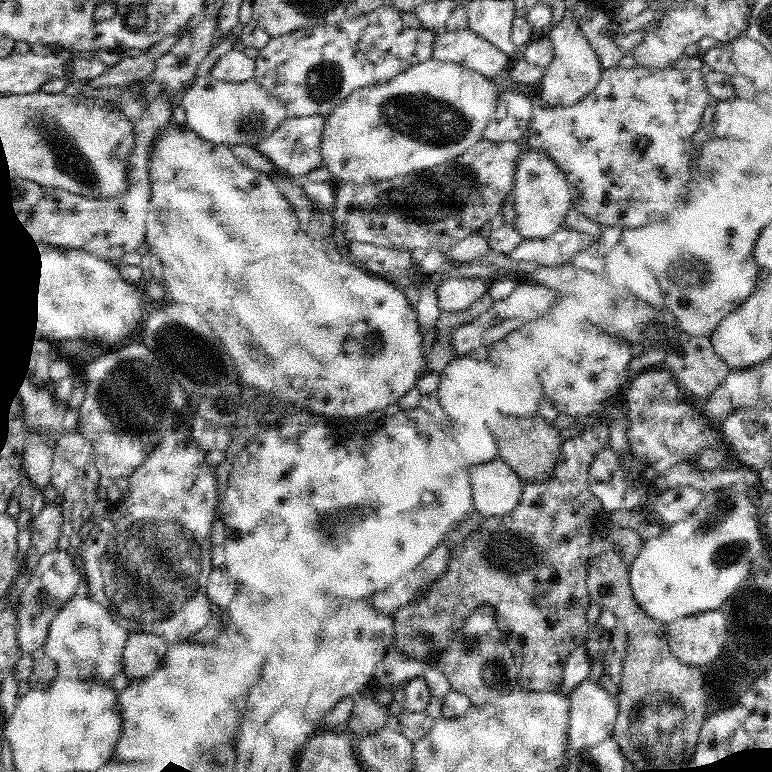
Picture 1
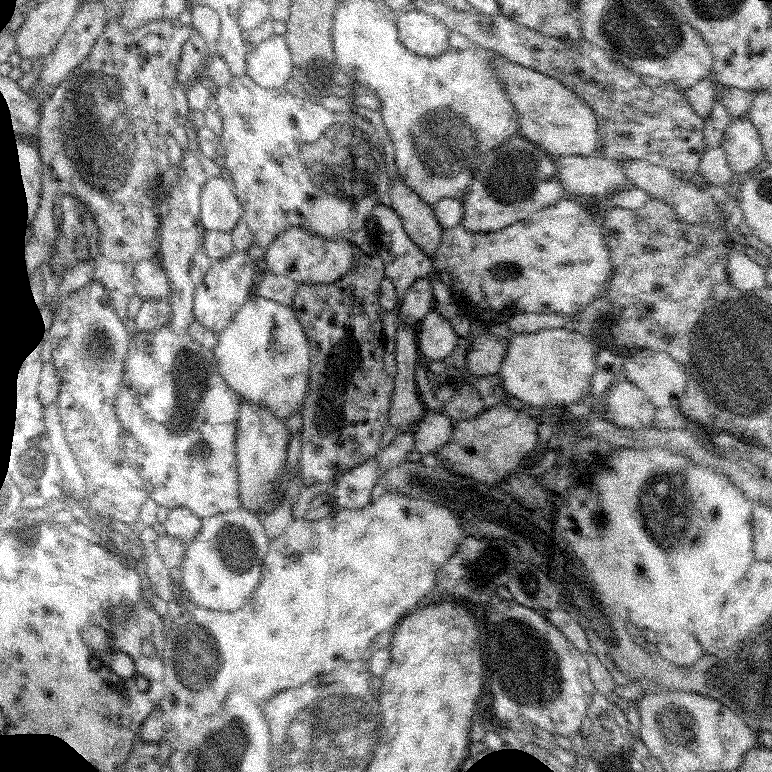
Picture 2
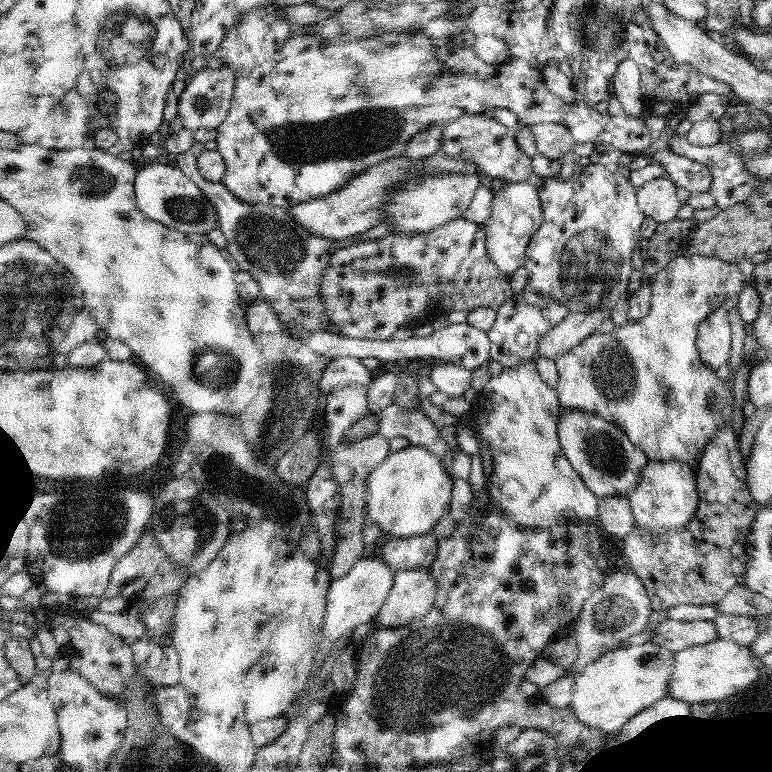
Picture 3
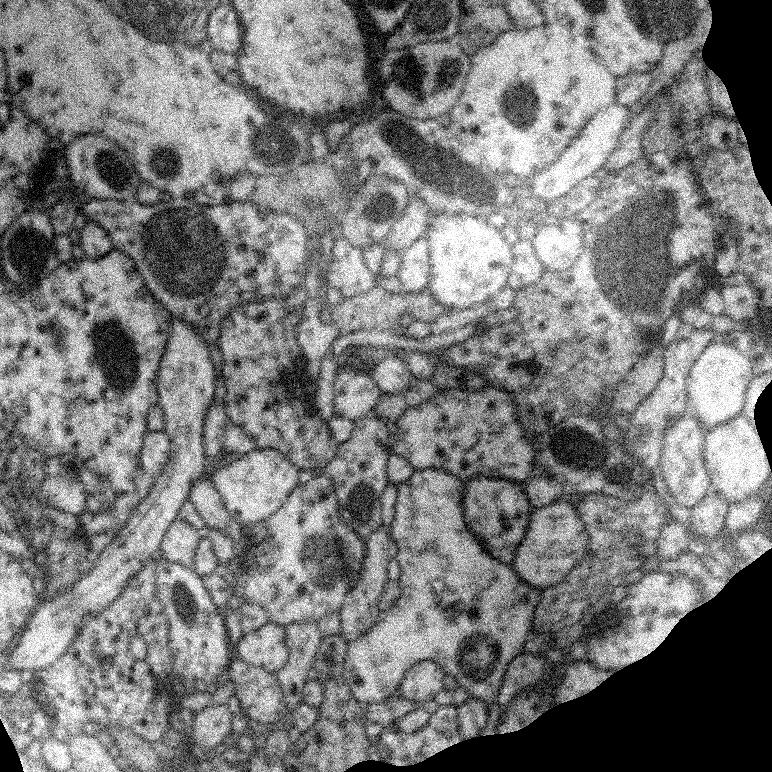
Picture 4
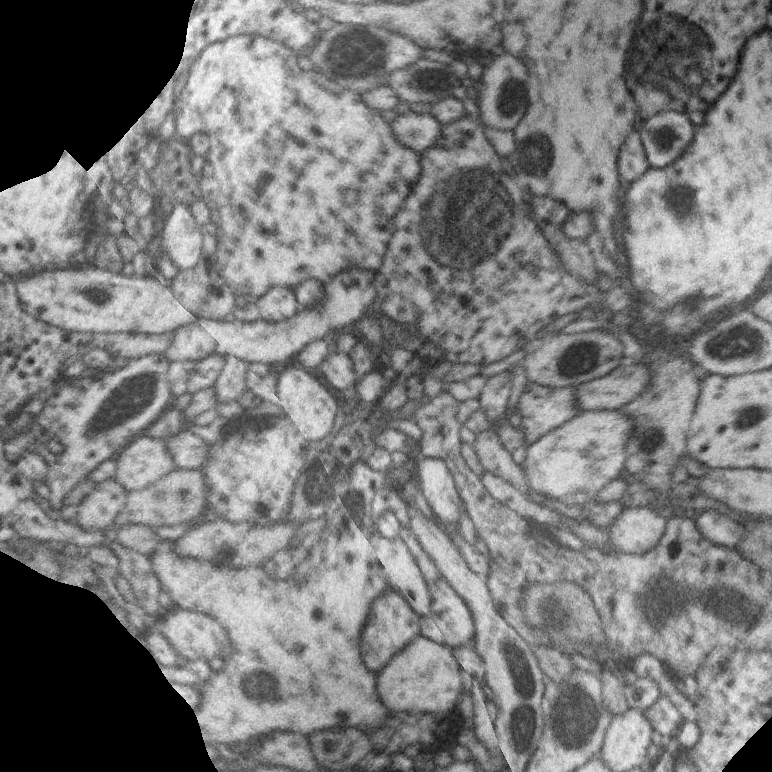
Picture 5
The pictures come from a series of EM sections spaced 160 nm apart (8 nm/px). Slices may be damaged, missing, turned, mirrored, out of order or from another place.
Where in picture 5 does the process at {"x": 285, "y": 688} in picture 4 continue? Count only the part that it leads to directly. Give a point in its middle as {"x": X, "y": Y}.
{"x": 176, "y": 499}

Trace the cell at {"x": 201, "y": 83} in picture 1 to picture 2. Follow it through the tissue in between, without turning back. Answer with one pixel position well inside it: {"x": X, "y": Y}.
{"x": 221, "y": 569}

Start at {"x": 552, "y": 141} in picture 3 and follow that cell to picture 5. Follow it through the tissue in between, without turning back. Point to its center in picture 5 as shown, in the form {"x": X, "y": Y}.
{"x": 195, "y": 342}

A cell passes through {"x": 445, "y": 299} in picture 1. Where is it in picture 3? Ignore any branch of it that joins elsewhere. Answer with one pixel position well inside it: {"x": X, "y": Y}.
{"x": 452, "y": 380}

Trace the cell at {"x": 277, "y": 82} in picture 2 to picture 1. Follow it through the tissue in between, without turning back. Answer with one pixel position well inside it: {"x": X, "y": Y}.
{"x": 729, "y": 118}

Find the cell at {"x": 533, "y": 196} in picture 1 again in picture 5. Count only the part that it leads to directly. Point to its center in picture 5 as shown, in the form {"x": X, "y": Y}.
{"x": 304, "y": 407}

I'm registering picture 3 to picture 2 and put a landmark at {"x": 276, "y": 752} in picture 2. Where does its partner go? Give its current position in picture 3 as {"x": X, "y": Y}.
{"x": 11, "y": 251}

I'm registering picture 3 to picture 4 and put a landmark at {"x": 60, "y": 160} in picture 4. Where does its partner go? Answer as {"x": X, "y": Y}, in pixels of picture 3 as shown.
{"x": 147, "y": 169}

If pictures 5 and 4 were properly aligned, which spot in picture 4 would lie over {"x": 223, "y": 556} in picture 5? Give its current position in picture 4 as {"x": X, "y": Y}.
{"x": 373, "y": 629}

